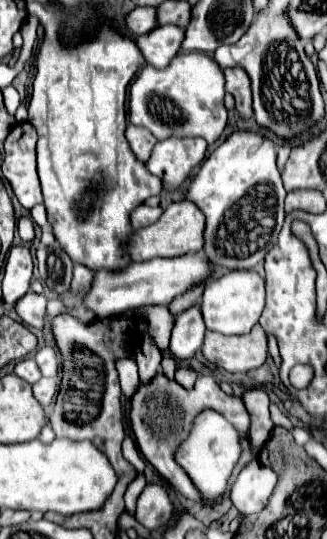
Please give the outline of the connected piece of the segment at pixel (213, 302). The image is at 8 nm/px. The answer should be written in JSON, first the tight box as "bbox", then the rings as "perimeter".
{"bbox":[201,270,265,336],"perimeter":[[[255,270],[227,272],[221,278],[215,278],[201,296],[201,314],[207,330],[225,336],[247,334],[259,322],[263,306],[265,306],[265,280]]]}

